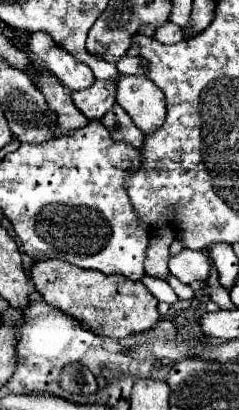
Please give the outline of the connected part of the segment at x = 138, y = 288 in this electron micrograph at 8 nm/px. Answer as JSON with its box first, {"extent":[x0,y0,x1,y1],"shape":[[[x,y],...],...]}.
{"extent":[30,259,160,339],"shape":[[[60,259],[36,261],[30,275],[36,291],[48,305],[82,321],[96,335],[122,339],[152,329],[160,319],[156,309],[158,299],[142,285],[142,281],[132,281],[124,275],[104,275],[94,269],[80,269]]]}

